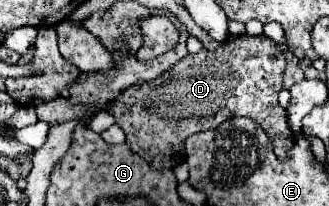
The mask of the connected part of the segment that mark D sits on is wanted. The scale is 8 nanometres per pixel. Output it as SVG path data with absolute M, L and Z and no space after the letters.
M237 36L215 52L201 50L179 60L155 80L129 86L103 110L115 116L133 152L147 160L153 170L175 168L185 160L185 138L217 128L233 116L247 116L267 132L275 154L285 158L295 144L295 134L287 124L287 112L279 106L277 94L283 90L285 56L267 36Z

